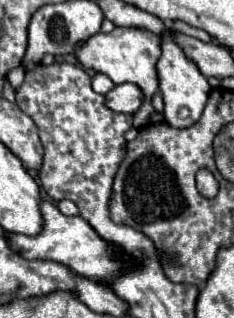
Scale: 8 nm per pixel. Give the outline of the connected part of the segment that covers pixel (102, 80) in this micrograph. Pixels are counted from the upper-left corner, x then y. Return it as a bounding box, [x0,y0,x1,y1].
[92,73,115,94]

